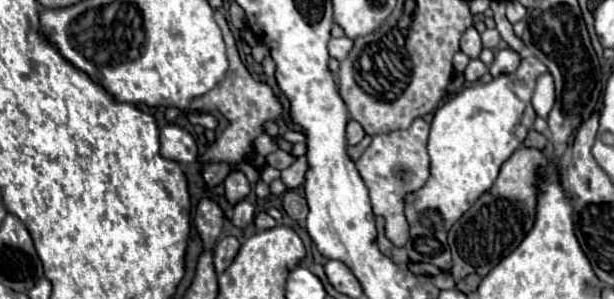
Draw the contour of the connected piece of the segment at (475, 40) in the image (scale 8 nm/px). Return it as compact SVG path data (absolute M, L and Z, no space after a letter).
M471 26L471 28L467 28L467 32L463 34L463 38L461 38L461 50L469 56L469 58L477 58L479 56L479 52L481 52L481 36L479 36L479 32L475 30L475 26Z

